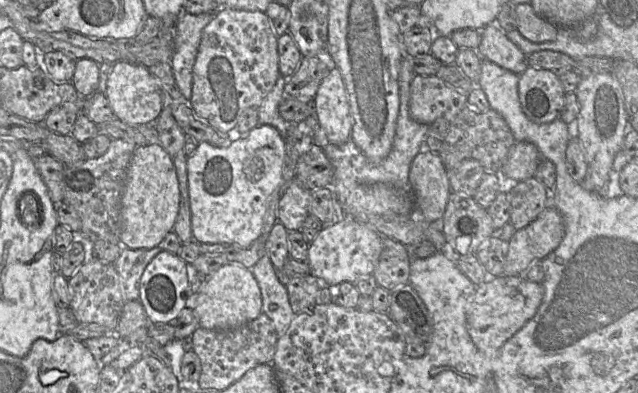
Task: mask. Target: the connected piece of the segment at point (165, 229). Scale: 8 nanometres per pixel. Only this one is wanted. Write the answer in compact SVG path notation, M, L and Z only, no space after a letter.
M160 144L137 146L127 169L121 197L120 244L128 249L158 247L171 231L179 211L180 192L174 164Z

